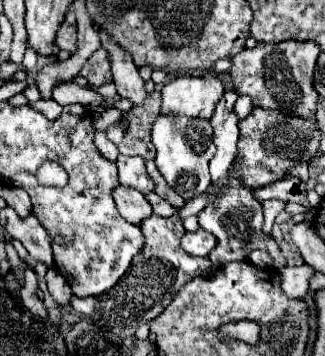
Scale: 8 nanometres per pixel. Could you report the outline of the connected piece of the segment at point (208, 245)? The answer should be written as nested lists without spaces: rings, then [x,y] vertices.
[[[198,229],[194,233],[184,233],[182,237],[182,249],[186,249],[194,257],[206,257],[216,247],[216,237],[204,229]]]

